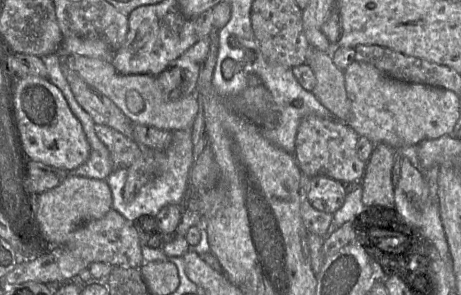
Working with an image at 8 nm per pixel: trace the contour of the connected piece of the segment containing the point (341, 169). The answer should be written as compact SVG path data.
M308 115L298 126L294 158L300 171L309 177L327 176L339 182L361 182L366 163L357 155L358 137L359 135L346 123Z

